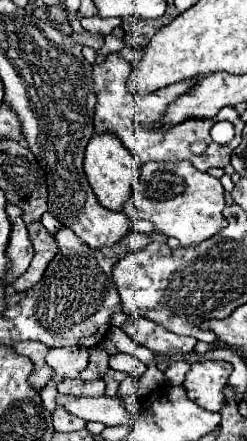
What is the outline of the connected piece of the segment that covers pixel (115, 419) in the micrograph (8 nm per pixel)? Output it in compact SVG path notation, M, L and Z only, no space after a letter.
M58 395L58 405L64 405L70 413L84 421L100 421L104 425L124 425L134 423L122 401L118 397L72 397L72 395Z

